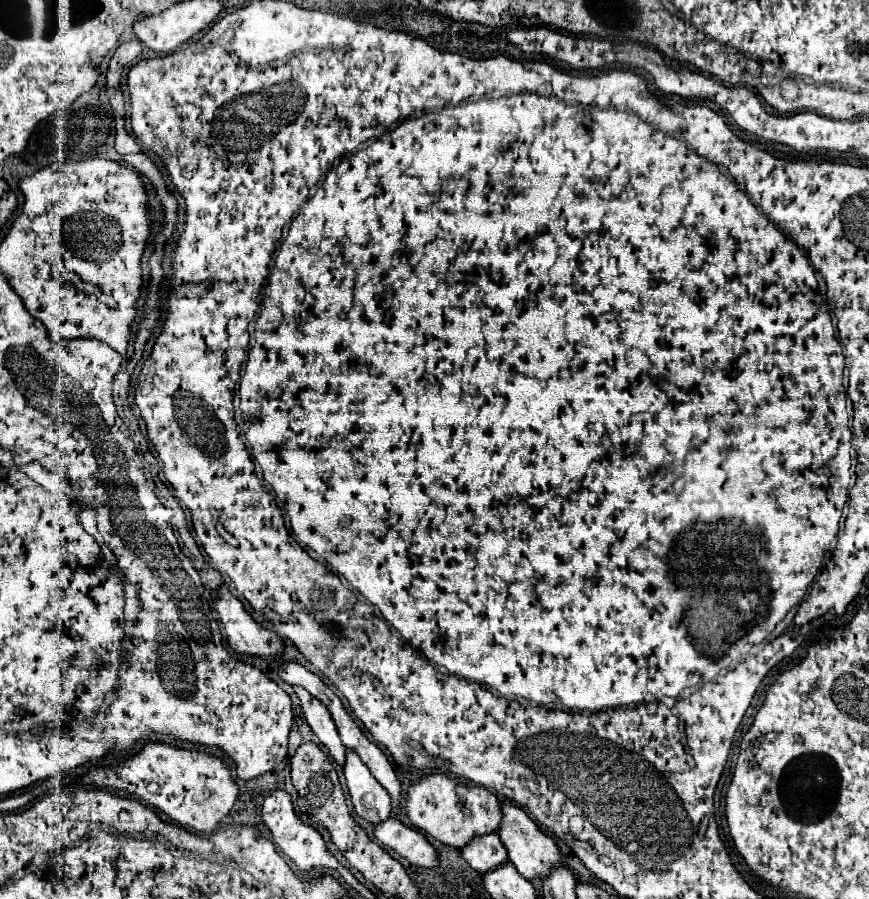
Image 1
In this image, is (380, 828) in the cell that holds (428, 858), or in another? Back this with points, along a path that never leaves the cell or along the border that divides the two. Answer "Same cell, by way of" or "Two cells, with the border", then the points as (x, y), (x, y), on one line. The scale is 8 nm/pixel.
Same cell, by way of (403, 849)

